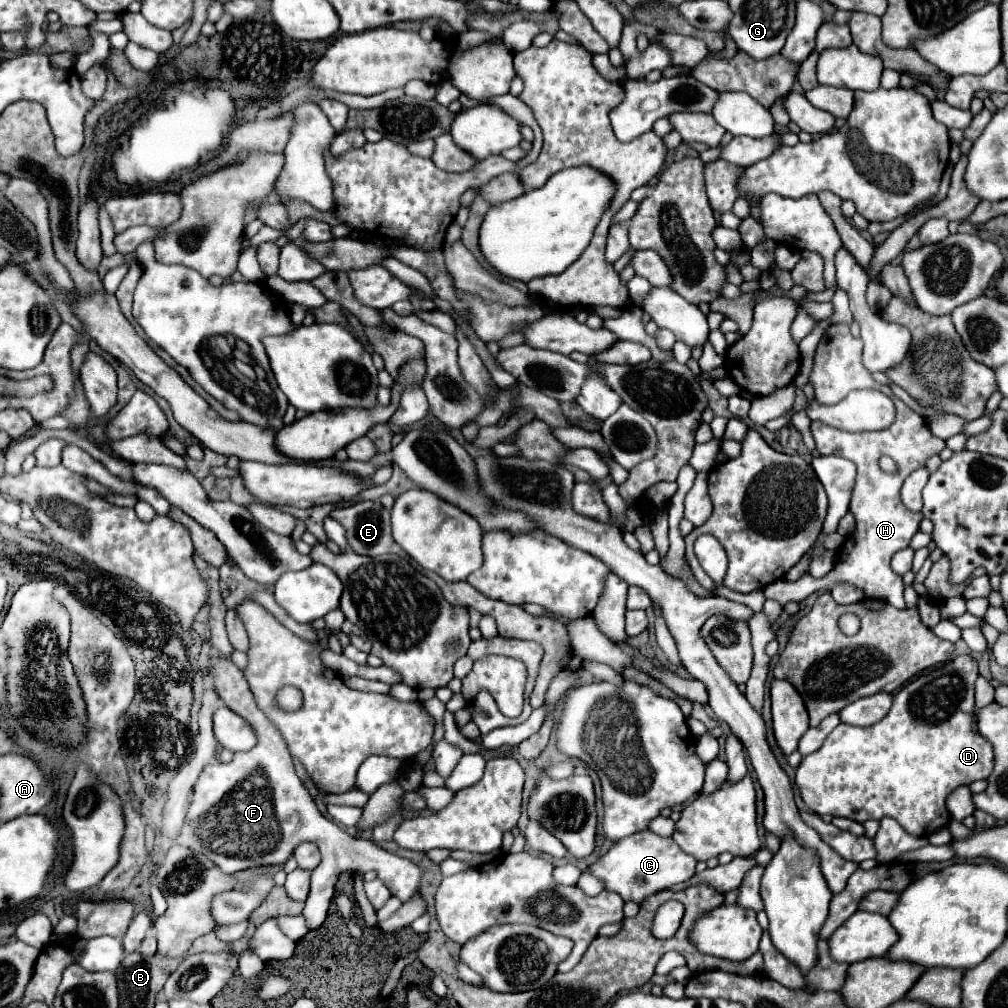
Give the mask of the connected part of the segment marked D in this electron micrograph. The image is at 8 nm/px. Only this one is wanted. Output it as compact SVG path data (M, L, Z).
M956 657L956 659L952 659L952 661L948 661L944 667L936 667L936 669L932 669L932 671L928 671L928 673L922 673L922 675L918 675L914 681L910 681L908 685L904 685L896 695L894 695L894 705L892 705L892 709L890 709L890 713L882 719L882 721L878 721L878 723L874 723L874 725L868 725L868 727L854 727L854 725L848 725L848 723L840 723L828 737L826 737L826 741L824 741L824 745L818 749L818 751L814 751L814 753L810 753L808 757L804 757L802 759L802 763L798 765L798 769L796 769L796 785L798 785L798 789L800 789L800 795L802 795L802 801L814 811L814 813L818 813L818 815L832 815L832 817L848 817L848 819L854 819L854 821L858 821L858 823L864 823L864 821L868 821L868 819L876 819L876 821L880 821L882 817L886 817L886 815L890 815L890 817L894 817L908 833L912 833L912 835L930 835L930 833L934 833L936 829L940 829L940 827L944 827L948 821L950 821L950 813L948 813L948 809L946 809L946 805L944 805L944 801L946 801L946 797L948 797L948 793L952 793L956 787L960 787L960 785L970 785L972 781L976 781L976 779L986 779L988 775L990 775L990 771L992 771L992 765L994 765L994 753L992 753L992 745L982 737L982 735L978 735L978 733L974 733L972 731L972 707L974 707L974 681L978 679L978 663L976 663L976 659L974 657Z

